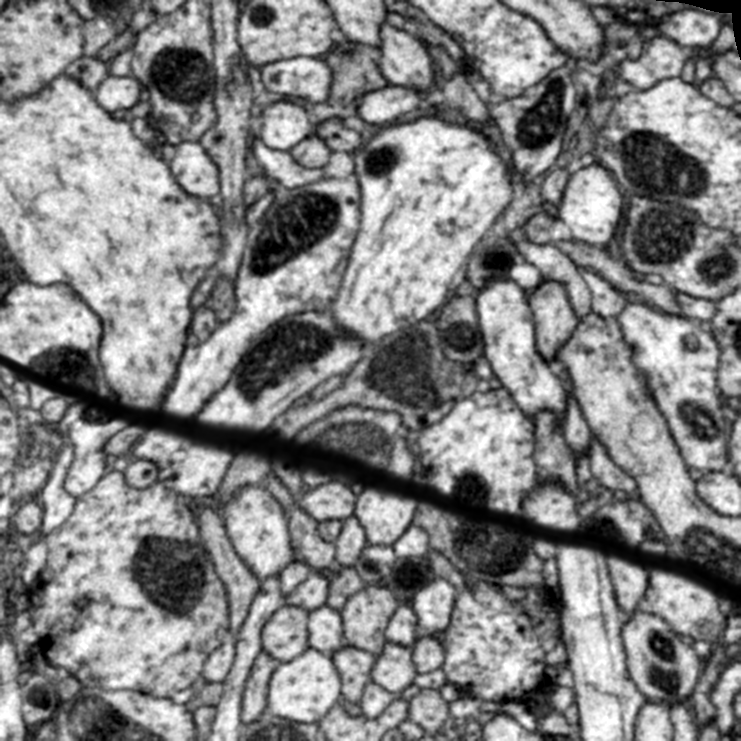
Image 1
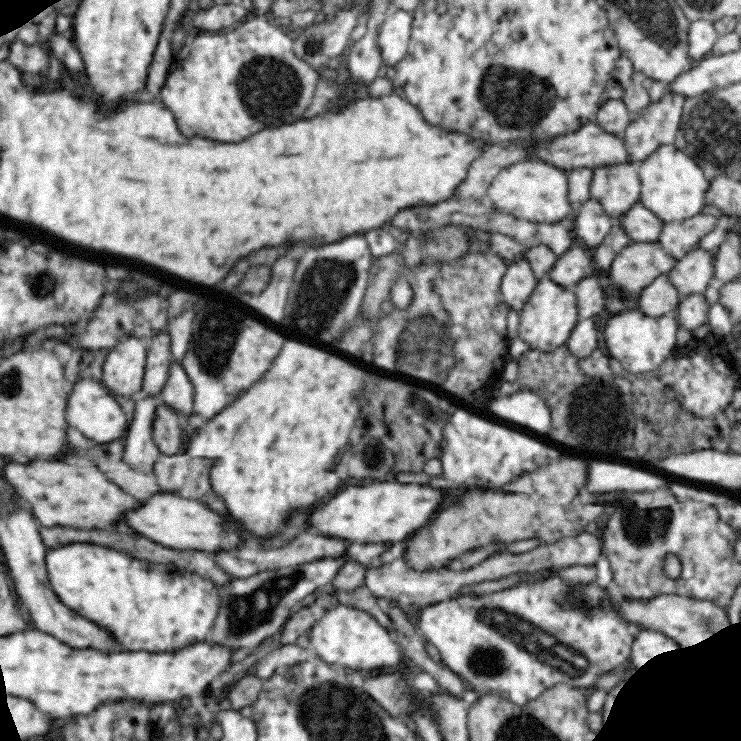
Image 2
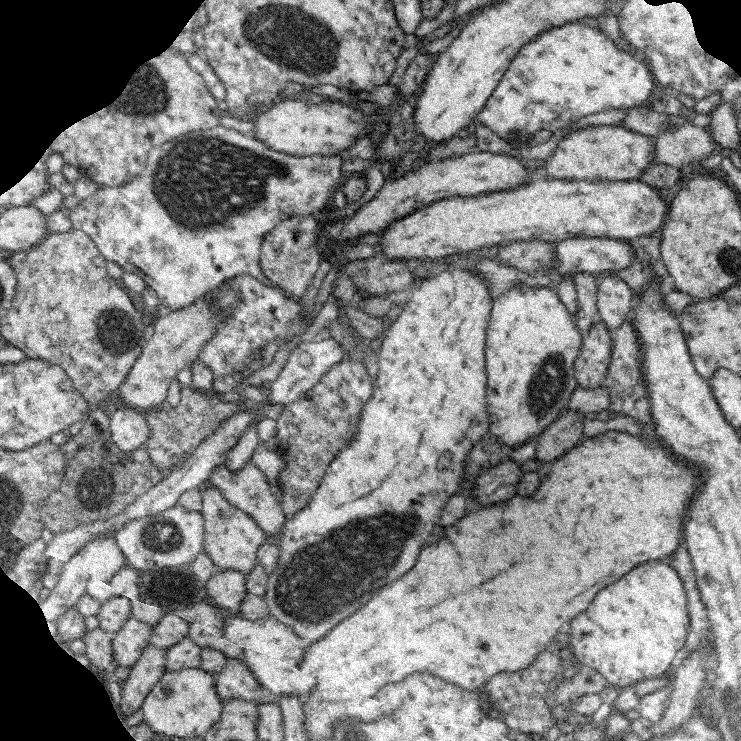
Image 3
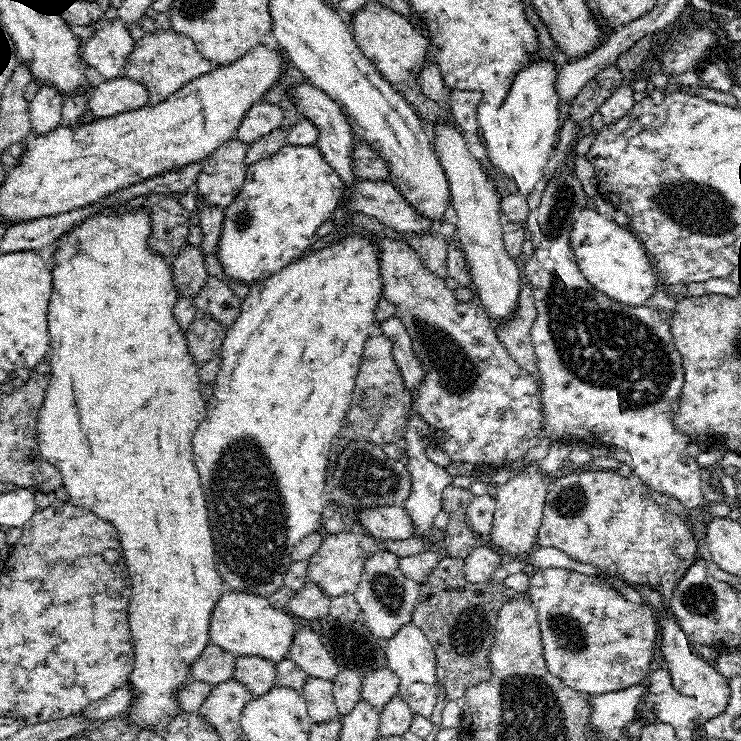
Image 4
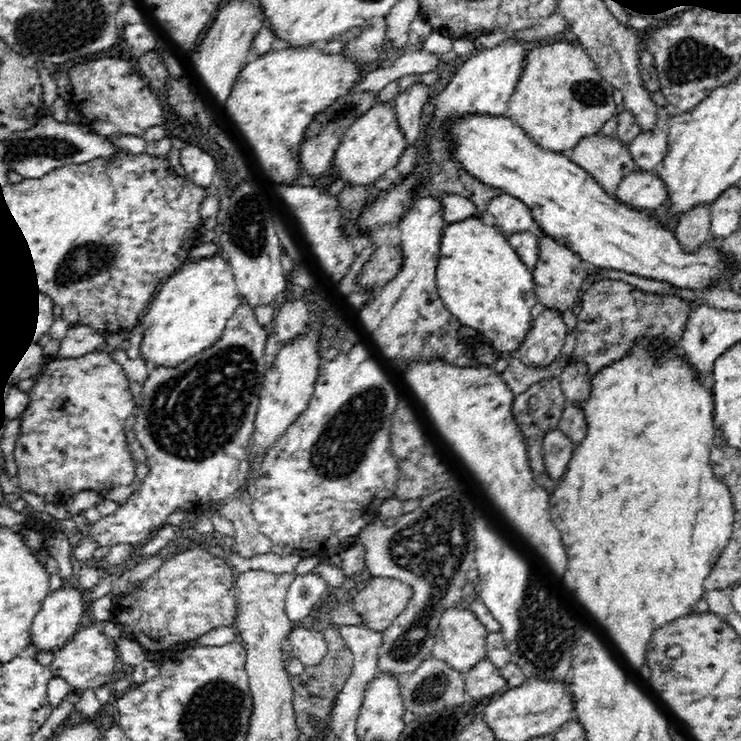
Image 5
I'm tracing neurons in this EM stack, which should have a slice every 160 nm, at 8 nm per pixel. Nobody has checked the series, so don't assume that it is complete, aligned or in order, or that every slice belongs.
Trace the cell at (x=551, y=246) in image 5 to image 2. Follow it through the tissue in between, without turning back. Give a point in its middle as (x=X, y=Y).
(x=158, y=358)

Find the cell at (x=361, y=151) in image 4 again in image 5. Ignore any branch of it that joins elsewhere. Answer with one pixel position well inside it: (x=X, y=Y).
(x=383, y=266)

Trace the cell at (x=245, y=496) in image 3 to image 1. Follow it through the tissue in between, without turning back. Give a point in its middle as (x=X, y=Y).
(x=337, y=502)

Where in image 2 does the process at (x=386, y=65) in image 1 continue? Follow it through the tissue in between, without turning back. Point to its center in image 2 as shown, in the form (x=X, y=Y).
(x=179, y=523)

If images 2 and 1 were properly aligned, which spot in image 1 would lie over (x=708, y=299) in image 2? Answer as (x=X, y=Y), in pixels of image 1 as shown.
(x=425, y=690)

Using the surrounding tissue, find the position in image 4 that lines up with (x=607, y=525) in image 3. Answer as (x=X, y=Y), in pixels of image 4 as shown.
(x=98, y=269)

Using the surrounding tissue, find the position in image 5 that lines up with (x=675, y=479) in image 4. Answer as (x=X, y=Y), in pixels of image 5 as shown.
(x=120, y=528)

